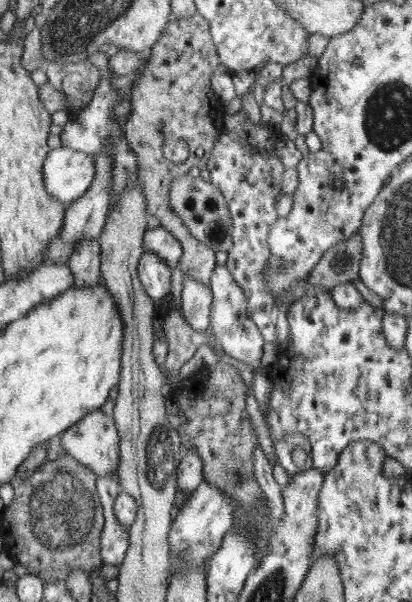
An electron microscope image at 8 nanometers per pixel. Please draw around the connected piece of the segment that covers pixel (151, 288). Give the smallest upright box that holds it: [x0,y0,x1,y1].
[137,250,171,301]

